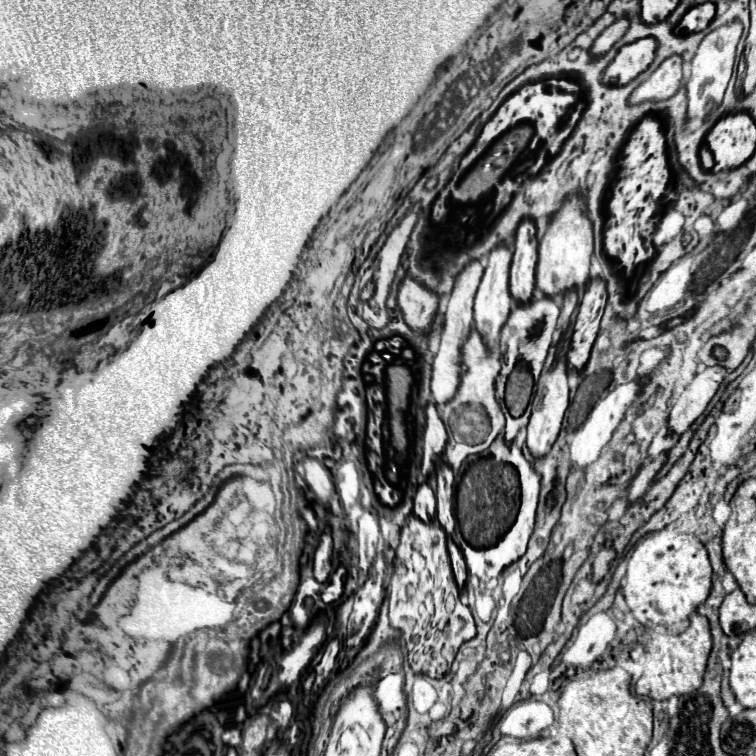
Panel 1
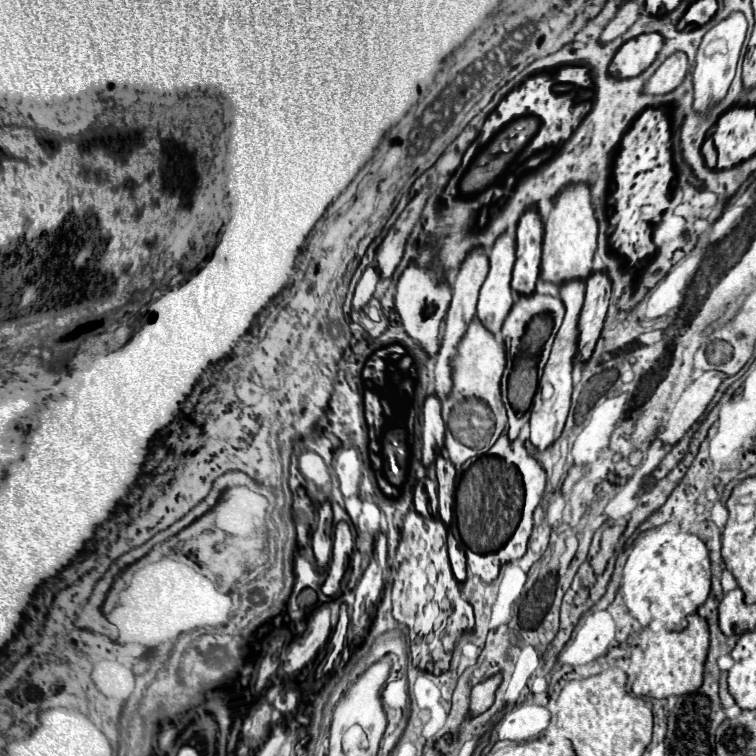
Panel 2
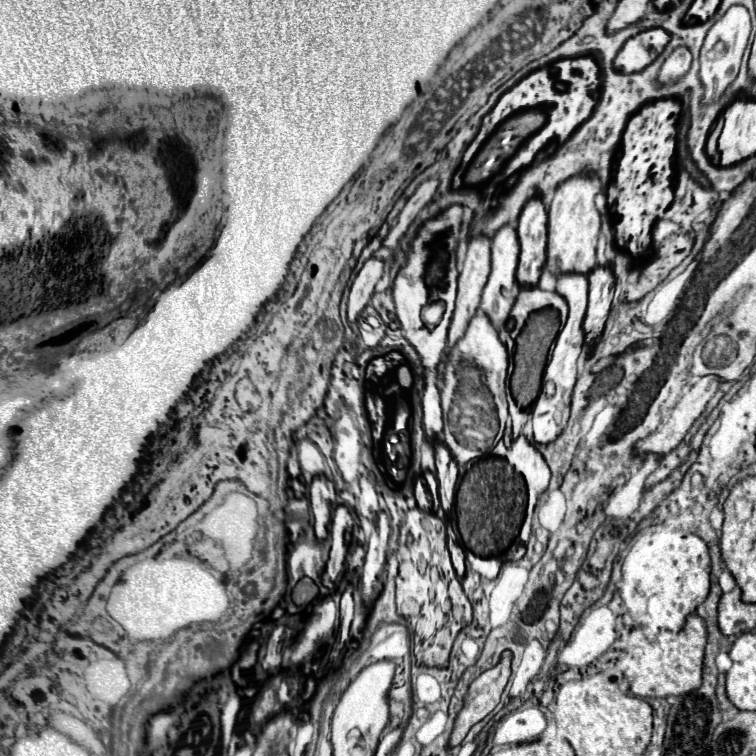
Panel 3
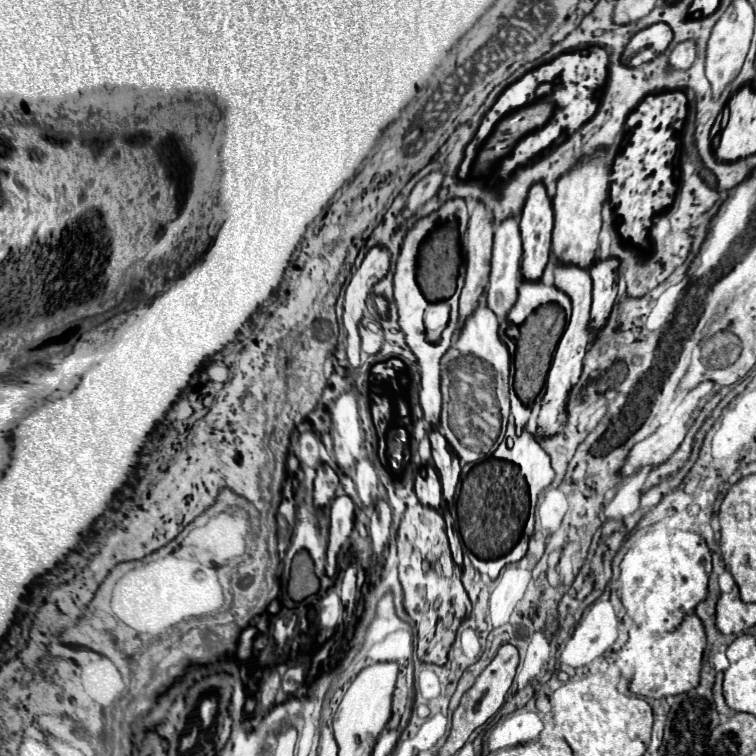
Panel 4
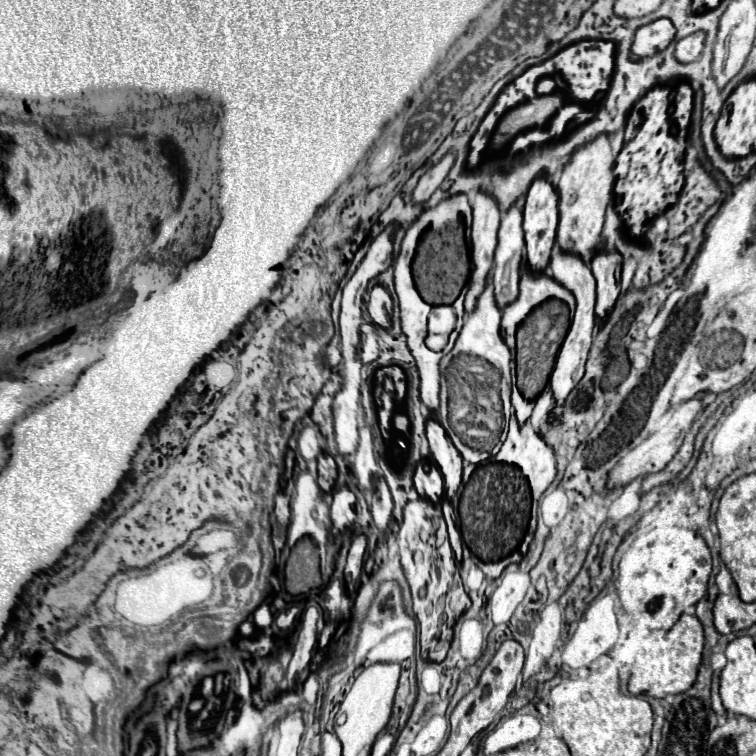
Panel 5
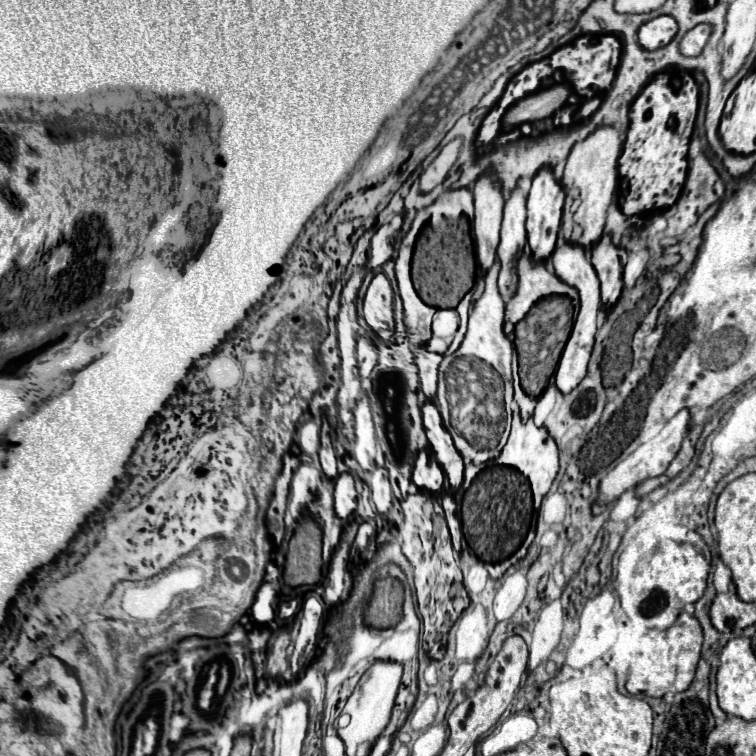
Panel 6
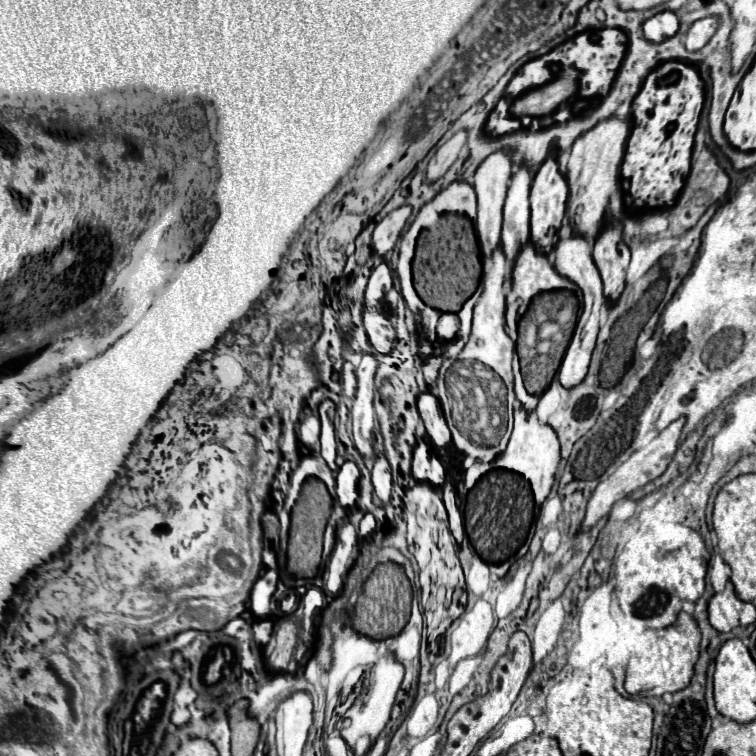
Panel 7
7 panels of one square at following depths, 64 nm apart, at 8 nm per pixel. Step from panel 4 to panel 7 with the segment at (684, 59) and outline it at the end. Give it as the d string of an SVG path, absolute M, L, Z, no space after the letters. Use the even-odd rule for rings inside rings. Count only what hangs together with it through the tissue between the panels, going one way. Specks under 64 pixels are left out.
M704 18L704 20L698 20L690 26L688 34L686 34L686 40L684 40L684 46L686 50L690 52L698 52L704 48L704 44L712 38L712 34L716 32L718 28L718 18Z

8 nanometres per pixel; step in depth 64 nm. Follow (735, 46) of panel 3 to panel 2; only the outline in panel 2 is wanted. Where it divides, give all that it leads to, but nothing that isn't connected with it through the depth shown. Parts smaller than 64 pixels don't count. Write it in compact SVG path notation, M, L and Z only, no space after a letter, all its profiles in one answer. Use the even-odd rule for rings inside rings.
M734 12L730 18L722 20L720 24L716 24L714 28L710 28L698 48L698 54L696 54L696 64L694 64L694 70L692 70L692 86L694 86L694 110L698 114L708 114L728 92L730 84L732 84L732 78L734 78L734 72L736 72L736 64L738 64L738 58L740 58L740 48L744 44L744 38L746 38L746 30L748 30L748 24L746 24L746 18L742 12Z

